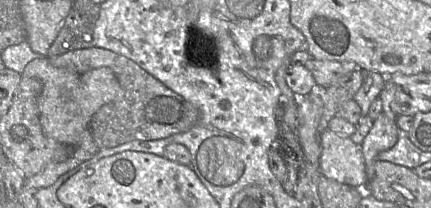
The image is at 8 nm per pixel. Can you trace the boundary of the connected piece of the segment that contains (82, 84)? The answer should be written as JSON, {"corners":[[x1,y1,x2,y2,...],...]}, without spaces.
{"corners":[[46,57,29,62,21,75,38,78,42,82,38,109,44,135,66,144,74,150,73,155,67,160,50,163,41,172,25,180,25,187,47,188,53,185,60,176,91,159,99,151,89,129,91,118,103,105,119,96,121,86,115,73,110,68,97,68,79,74,66,68,53,66]]}

